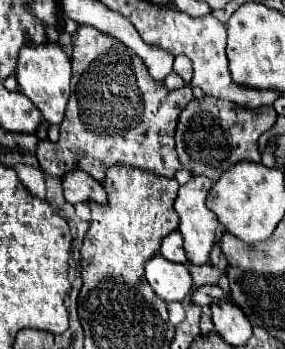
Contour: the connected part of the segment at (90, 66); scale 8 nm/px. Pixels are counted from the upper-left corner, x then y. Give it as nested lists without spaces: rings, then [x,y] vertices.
[[[85,25],[73,33],[71,63],[71,99],[61,123],[61,137],[57,143],[39,141],[37,147],[41,171],[63,177],[67,171],[81,169],[103,183],[107,167],[123,163],[159,177],[175,177],[181,163],[173,135],[181,107],[193,99],[191,87],[185,85],[177,91],[167,91],[163,83],[151,79],[137,53],[129,51],[117,39],[109,39],[109,35]]]

